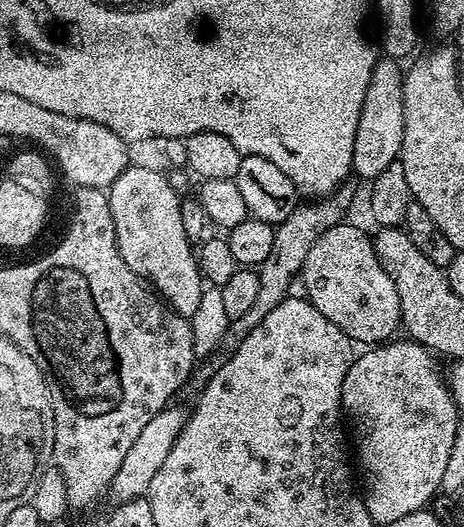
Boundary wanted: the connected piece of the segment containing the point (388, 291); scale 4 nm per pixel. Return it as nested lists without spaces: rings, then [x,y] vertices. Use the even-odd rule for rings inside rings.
[[[351,221],[326,229],[326,233],[310,245],[302,280],[308,302],[315,305],[322,317],[334,321],[334,325],[338,325],[338,329],[357,344],[383,344],[391,340],[396,327],[398,331],[401,326],[398,289],[394,289],[390,273],[386,273],[378,261],[373,236],[355,227]]]

